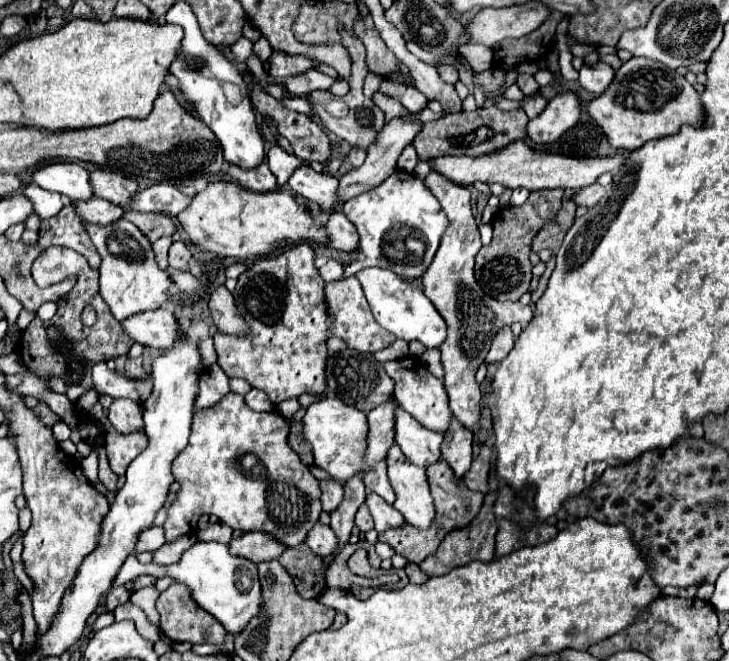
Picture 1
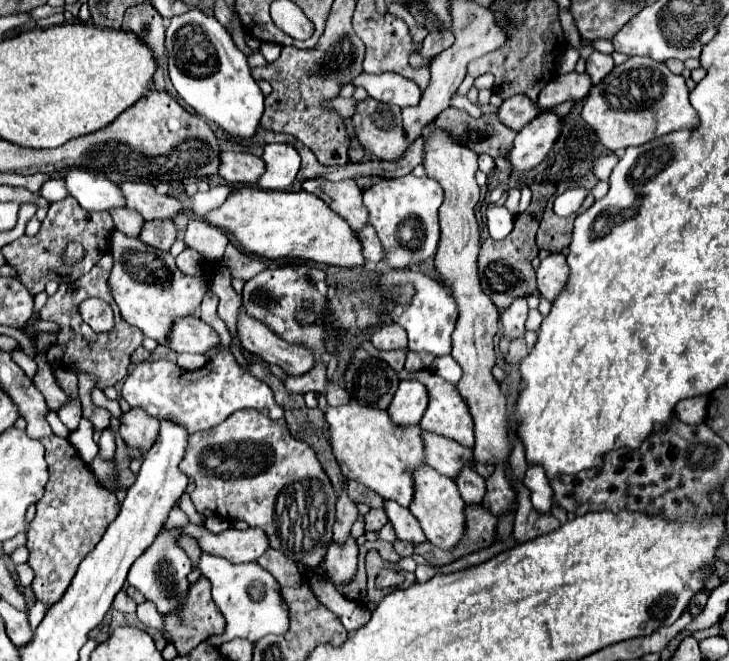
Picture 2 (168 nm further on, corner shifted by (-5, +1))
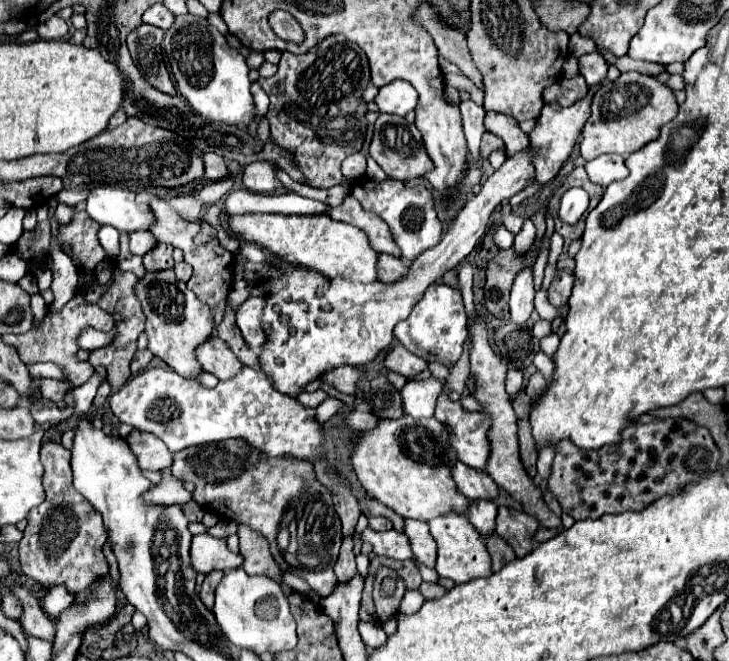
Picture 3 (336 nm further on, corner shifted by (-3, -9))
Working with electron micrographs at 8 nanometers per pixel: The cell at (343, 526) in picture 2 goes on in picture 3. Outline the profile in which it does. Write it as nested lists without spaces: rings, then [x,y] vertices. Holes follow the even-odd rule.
[[[352,535],[344,537],[344,539],[342,539],[342,549],[340,549],[338,561],[336,561],[336,565],[334,565],[334,573],[336,573],[338,581],[348,581],[350,577],[356,575],[356,561],[354,561],[352,547],[354,547]]]

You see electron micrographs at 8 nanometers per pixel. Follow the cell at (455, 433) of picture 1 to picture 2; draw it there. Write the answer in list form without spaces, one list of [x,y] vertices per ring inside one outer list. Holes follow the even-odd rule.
[[[474,467],[464,469],[460,473],[460,477],[456,479],[456,485],[458,485],[460,495],[466,501],[466,505],[482,505],[482,499],[484,499],[484,479],[476,473]]]

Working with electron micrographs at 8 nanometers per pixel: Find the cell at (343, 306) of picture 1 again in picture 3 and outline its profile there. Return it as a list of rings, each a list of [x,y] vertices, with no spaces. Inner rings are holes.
[[[396,345],[388,351],[386,359],[384,359],[384,367],[390,371],[396,371],[404,377],[412,377],[420,371],[424,371],[428,367],[428,363],[424,363],[422,359],[418,359],[414,353],[410,353],[404,345]]]

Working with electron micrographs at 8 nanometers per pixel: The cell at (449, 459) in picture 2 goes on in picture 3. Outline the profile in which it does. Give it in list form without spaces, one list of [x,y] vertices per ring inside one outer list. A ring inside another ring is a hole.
[[[460,461],[452,465],[452,481],[456,483],[458,493],[462,493],[468,499],[494,499],[498,495],[498,485],[486,475],[486,471],[474,471],[474,467],[468,467]]]

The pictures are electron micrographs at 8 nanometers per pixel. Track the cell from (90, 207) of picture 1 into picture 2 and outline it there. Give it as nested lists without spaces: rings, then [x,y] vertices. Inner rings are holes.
[[[124,207],[124,209],[112,209],[110,211],[112,219],[114,219],[114,227],[116,231],[122,231],[130,237],[138,237],[140,229],[144,225],[144,217],[140,217],[140,213]]]

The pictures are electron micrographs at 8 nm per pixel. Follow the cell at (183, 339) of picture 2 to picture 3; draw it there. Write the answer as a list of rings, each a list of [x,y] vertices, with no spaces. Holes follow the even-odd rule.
[[[210,335],[210,339],[198,345],[194,355],[196,361],[202,365],[202,369],[216,375],[218,379],[230,379],[230,375],[236,375],[242,369],[236,355],[216,335]]]

